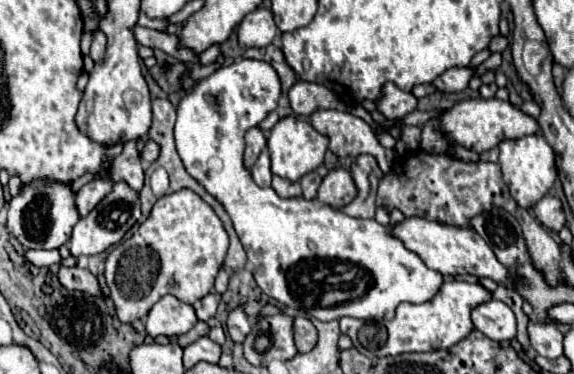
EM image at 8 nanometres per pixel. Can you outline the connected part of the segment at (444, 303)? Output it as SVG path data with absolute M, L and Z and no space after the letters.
M448 280L448 282L442 284L442 290L428 302L422 302L422 304L402 302L396 310L396 318L386 322L388 342L380 350L376 350L376 354L362 348L360 342L358 342L356 334L362 326L362 320L342 318L340 320L340 330L344 334L348 334L350 340L354 342L354 346L366 356L390 356L390 354L396 356L396 354L404 354L404 352L432 352L432 350L440 350L440 348L450 348L456 342L460 342L462 338L466 338L474 328L474 324L470 320L472 308L476 308L478 304L484 304L488 300L492 300L492 292L486 290L482 284Z

